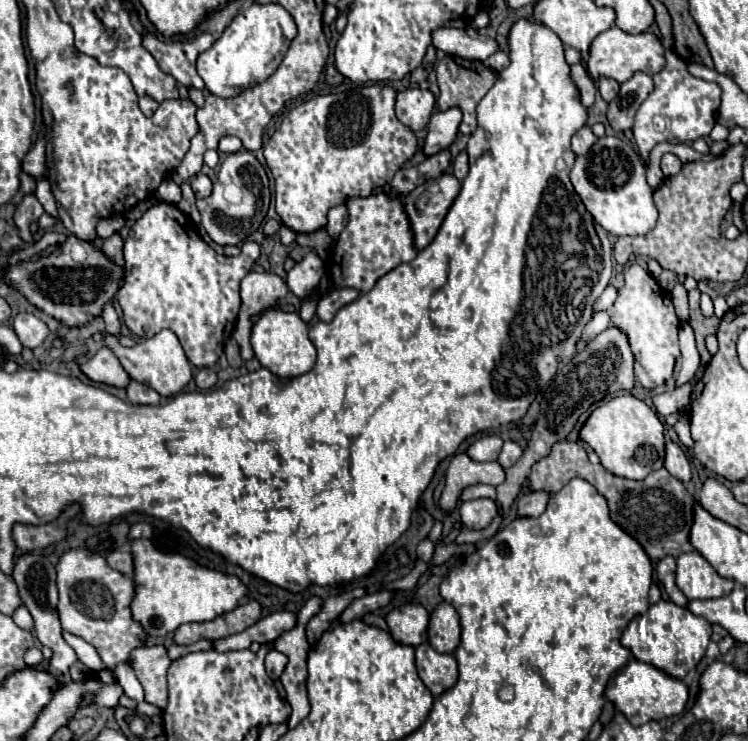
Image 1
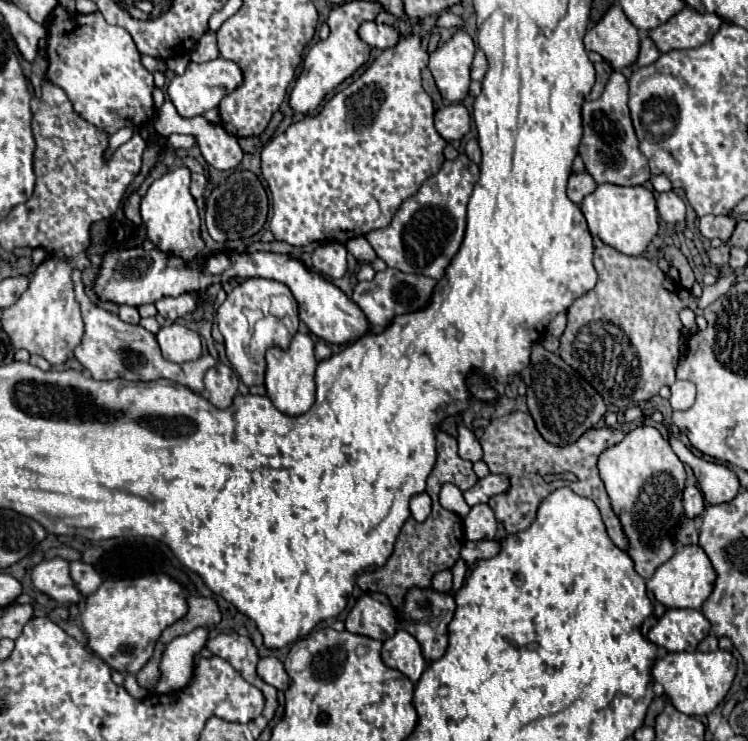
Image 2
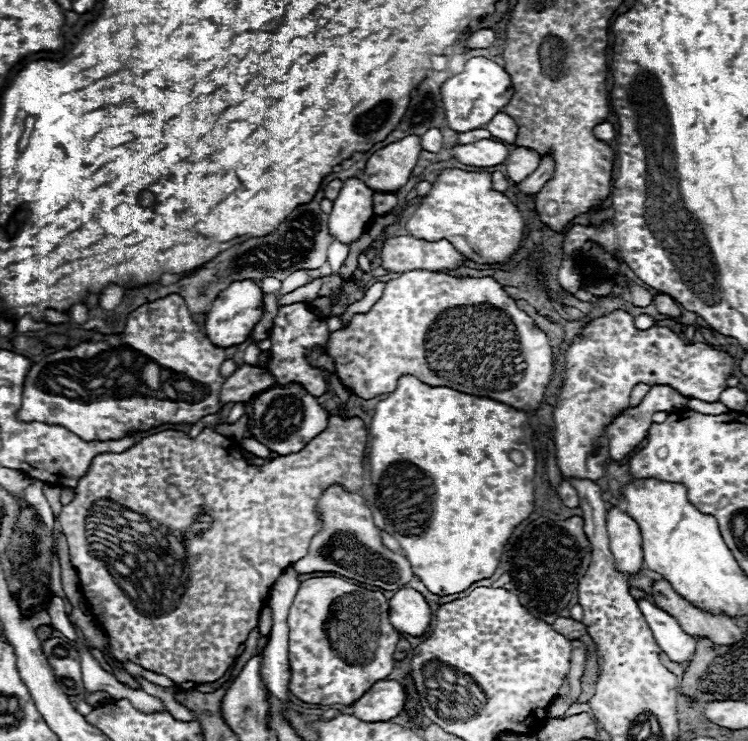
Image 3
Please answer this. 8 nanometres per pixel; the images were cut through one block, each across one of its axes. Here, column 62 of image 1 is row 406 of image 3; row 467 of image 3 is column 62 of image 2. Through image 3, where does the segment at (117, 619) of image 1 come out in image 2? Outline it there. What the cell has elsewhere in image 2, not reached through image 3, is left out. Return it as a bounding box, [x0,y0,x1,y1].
[32,558,82,604]

